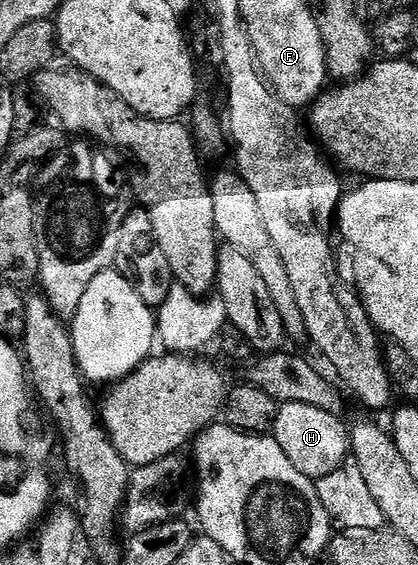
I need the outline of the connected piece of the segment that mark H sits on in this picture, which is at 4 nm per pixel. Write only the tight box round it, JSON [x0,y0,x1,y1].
[274,402,350,478]

